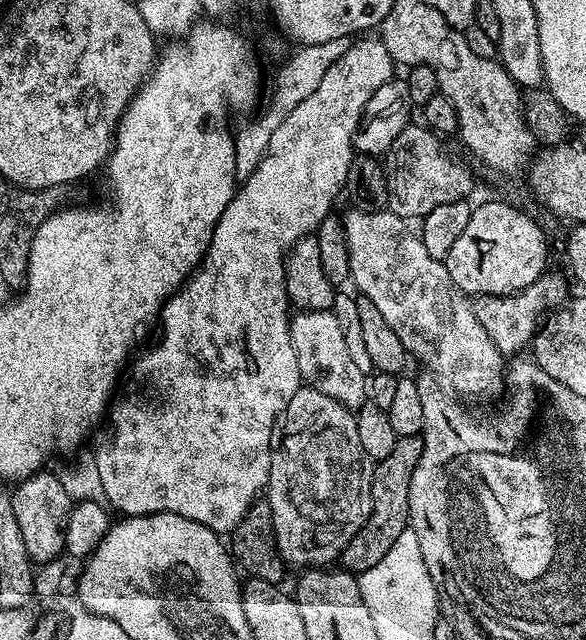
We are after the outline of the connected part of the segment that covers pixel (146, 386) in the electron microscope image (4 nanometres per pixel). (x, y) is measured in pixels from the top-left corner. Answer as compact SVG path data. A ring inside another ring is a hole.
M377 36L358 37L350 45L349 50L343 52L343 56L339 56L339 60L331 64L331 68L327 68L319 88L315 88L315 92L311 92L311 96L307 96L307 100L303 100L303 104L299 104L299 108L291 111L279 124L279 128L275 128L269 147L265 149L259 164L240 183L233 199L227 204L223 216L217 221L213 239L201 265L189 275L185 285L180 290L176 290L162 306L159 315L161 339L158 340L157 346L151 347L146 354L139 355L138 353L132 359L127 370L127 377L123 382L123 390L124 386L126 390L125 398L118 397L107 414L109 439L95 450L105 502L114 511L115 509L122 510L120 513L125 516L178 514L187 520L195 520L203 524L219 536L225 536L235 530L243 520L244 514L257 499L262 497L263 491L269 485L271 447L275 442L275 431L278 429L279 419L284 415L291 396L295 396L295 392L303 386L295 348L291 346L289 331L291 303L289 293L285 291L285 259L300 238L308 238L320 228L321 222L330 217L332 210L329 209L332 208L333 201L339 196L342 197L348 168L355 159L355 135L358 126L361 125L361 114L365 110L367 100L371 100L371 96L375 96L375 92L379 92L383 84L394 81L393 70L395 71L393 57Z

